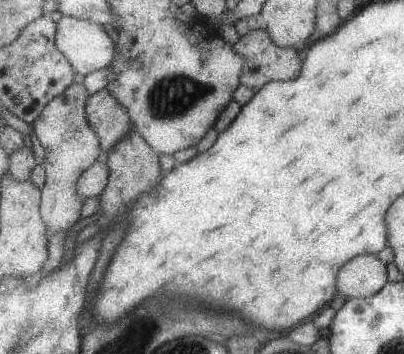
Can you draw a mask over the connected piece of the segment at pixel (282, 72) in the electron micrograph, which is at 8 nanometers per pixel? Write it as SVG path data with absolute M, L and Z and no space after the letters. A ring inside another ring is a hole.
M267 28L241 36L235 47L248 58L241 82L257 91L274 79L296 79L304 65L298 47L276 45Z

